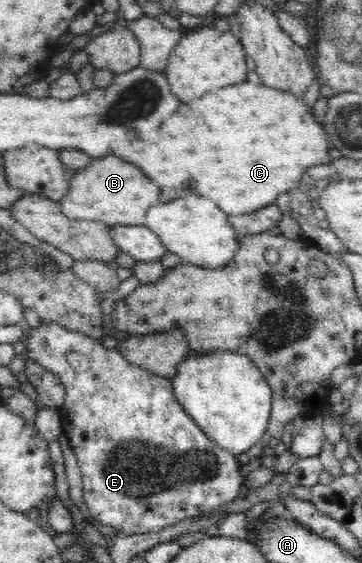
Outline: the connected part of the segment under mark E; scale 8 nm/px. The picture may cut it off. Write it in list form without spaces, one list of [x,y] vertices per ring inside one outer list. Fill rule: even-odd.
[[[41,321],[38,327],[28,328],[20,340],[23,341],[27,348],[29,362],[35,362],[53,372],[61,380],[65,388],[63,403],[57,410],[60,413],[62,431],[69,438],[69,443],[77,458],[79,471],[81,471],[82,498],[94,519],[97,519],[103,525],[114,527],[121,534],[149,533],[149,531],[161,531],[161,529],[165,529],[165,525],[183,521],[183,519],[187,519],[191,515],[210,511],[215,507],[220,507],[237,499],[244,481],[244,477],[241,476],[243,465],[230,451],[219,447],[214,441],[211,441],[198,424],[194,422],[194,419],[187,415],[185,408],[178,402],[178,398],[174,394],[173,380],[171,378],[155,375],[154,372],[149,372],[137,364],[131,364],[115,348],[107,349],[97,342],[96,339],[91,339],[79,332],[69,331],[63,326],[55,325],[53,322]]]

